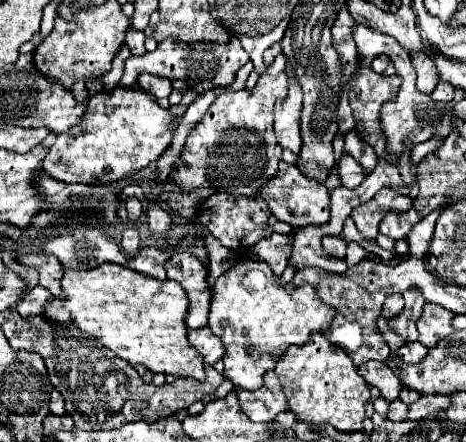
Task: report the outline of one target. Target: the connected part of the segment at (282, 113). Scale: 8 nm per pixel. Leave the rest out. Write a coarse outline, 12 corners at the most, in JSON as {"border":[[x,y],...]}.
{"border":[[290,66],[290,92],[274,106],[274,132],[282,148],[298,154],[302,90]]}

